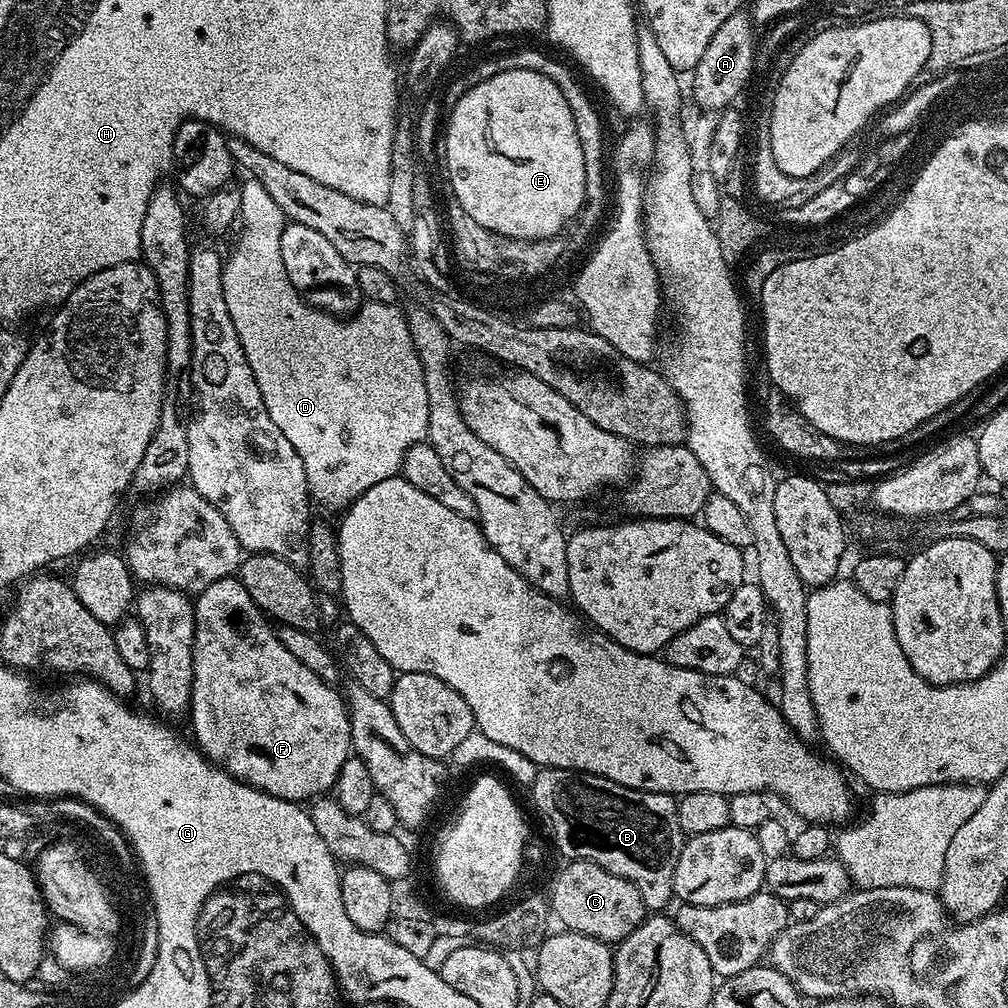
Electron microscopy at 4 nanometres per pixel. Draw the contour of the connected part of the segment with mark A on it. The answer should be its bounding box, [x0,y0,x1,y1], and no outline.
[690,10,758,112]

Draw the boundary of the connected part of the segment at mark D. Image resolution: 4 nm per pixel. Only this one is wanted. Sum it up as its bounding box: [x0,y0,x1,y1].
[222,178,429,510]

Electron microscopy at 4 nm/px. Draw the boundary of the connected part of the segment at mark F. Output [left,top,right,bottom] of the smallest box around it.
[190,575,352,802]

